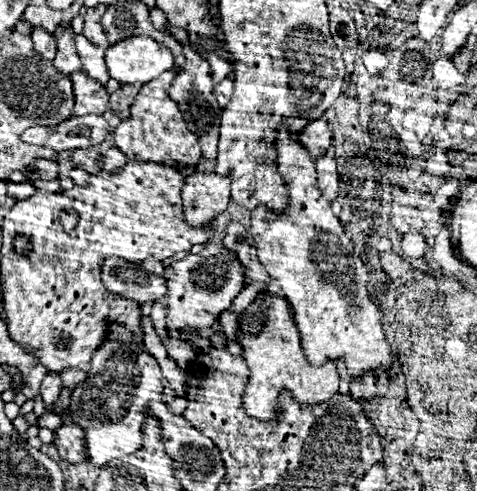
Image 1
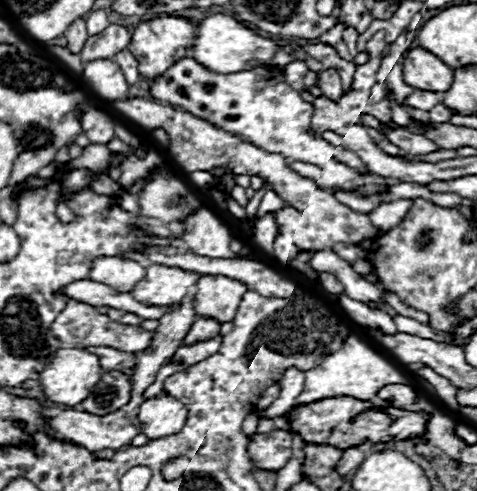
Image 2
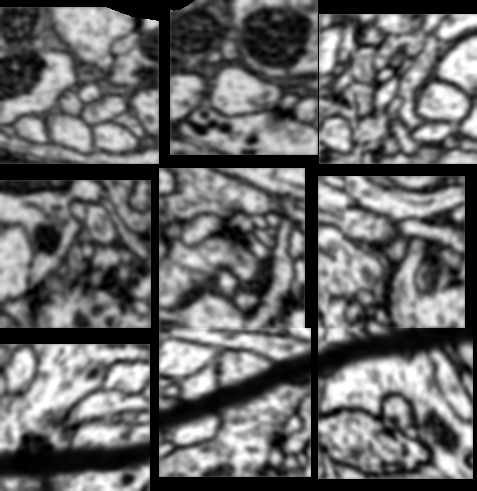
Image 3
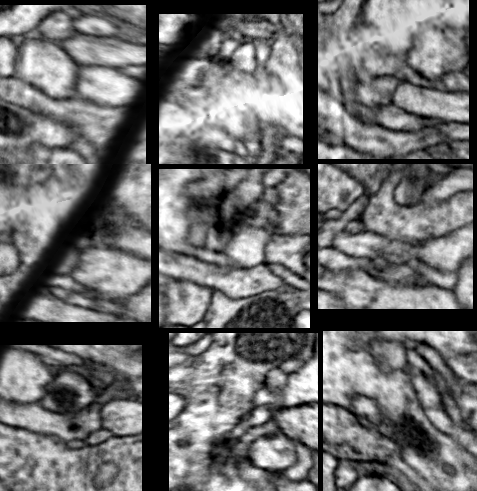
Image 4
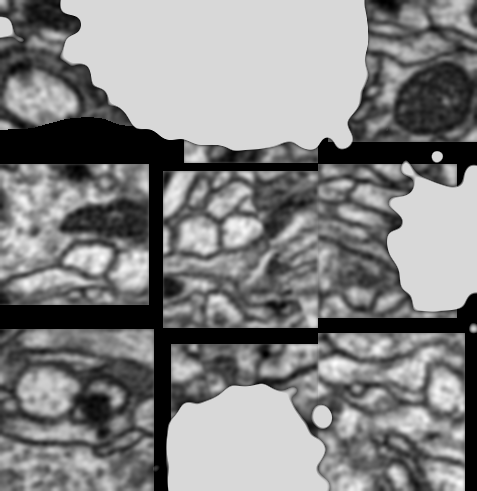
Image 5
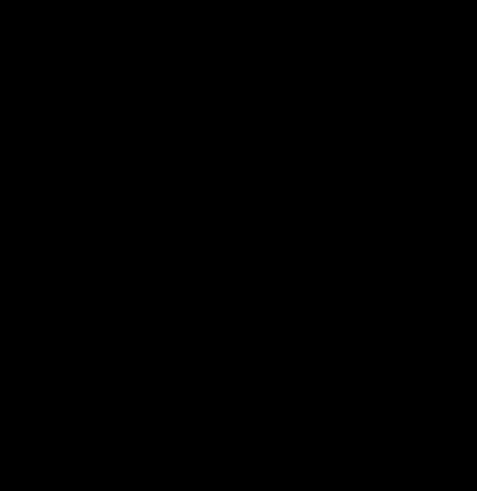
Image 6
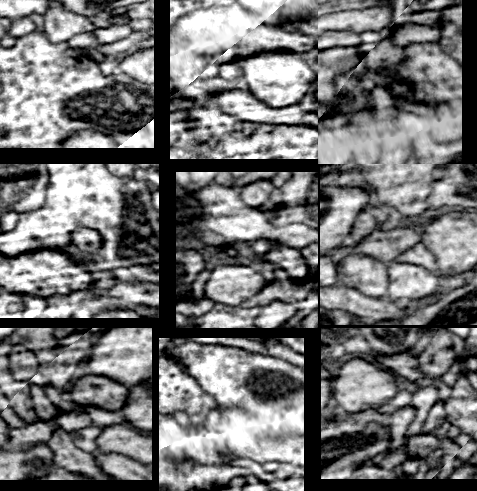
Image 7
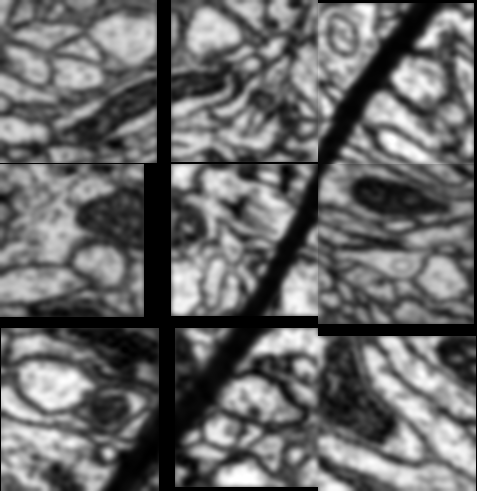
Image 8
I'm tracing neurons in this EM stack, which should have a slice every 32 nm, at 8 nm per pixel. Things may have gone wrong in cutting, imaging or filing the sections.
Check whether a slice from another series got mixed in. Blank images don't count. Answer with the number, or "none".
1

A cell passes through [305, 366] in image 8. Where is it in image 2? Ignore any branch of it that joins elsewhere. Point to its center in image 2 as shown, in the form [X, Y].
[400, 396]

